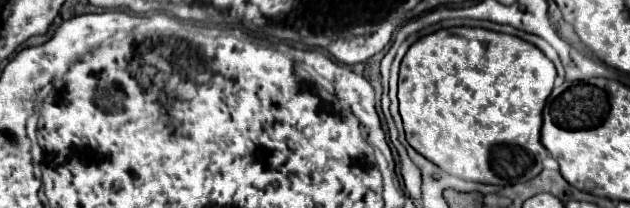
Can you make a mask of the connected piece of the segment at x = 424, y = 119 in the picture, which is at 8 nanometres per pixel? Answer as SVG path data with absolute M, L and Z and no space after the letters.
M452 27L418 39L402 59L398 101L404 121L406 141L442 171L478 183L510 185L534 179L548 157L540 143L542 109L552 93L556 67L546 55L514 35L488 29Z

